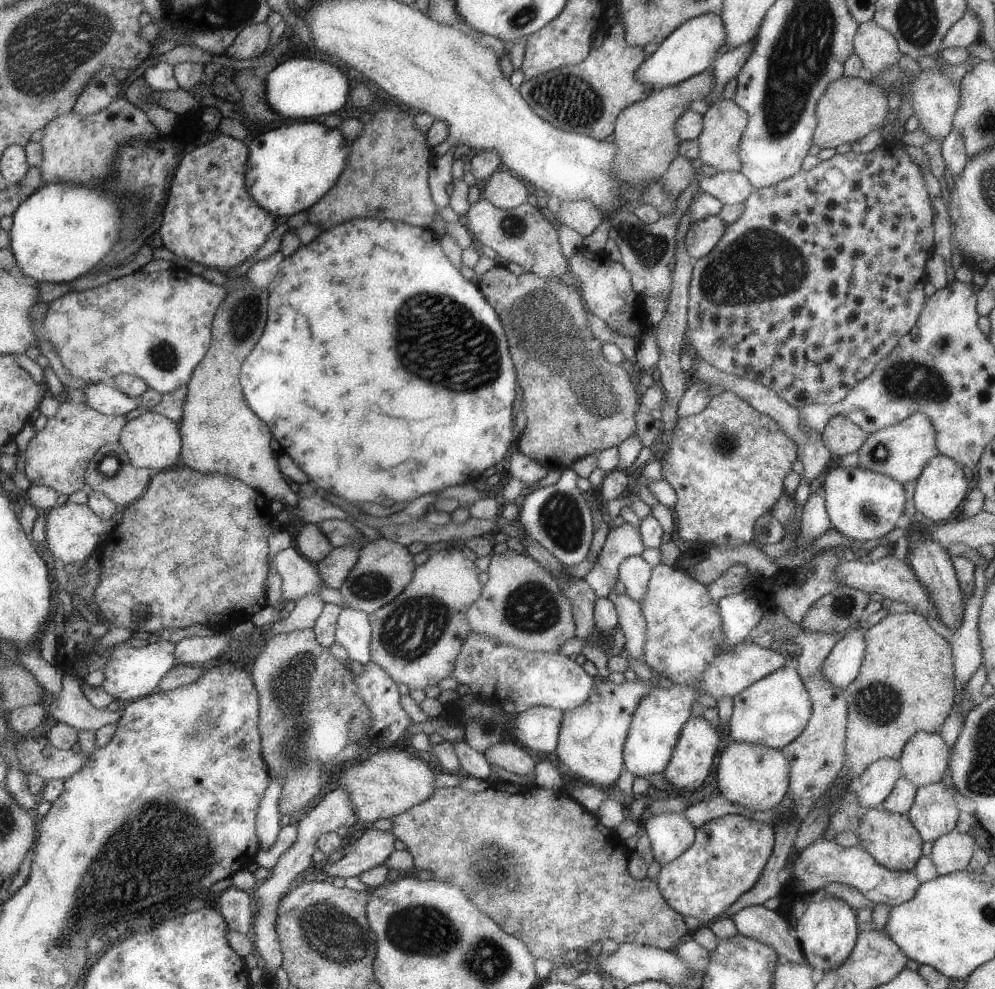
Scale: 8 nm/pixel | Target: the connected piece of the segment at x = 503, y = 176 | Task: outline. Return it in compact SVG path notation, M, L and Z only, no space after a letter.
M501 169L488 179L484 196L496 208L511 209L527 201L528 190L524 180L510 171Z

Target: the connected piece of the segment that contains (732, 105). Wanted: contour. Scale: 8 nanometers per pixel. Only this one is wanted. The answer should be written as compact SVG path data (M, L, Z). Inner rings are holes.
M722 98L720 101L709 106L704 116L702 134L698 136L700 142L700 155L698 158L703 164L708 164L716 168L717 172L722 171L740 171L743 167L742 153L740 152L740 143L742 142L743 132L750 122L747 111L740 108L734 100Z

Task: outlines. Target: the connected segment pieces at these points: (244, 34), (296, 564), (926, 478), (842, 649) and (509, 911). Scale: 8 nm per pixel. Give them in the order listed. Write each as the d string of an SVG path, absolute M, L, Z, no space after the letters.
M265 22L252 24L236 36L234 42L225 50L230 58L246 59L263 56L270 44L270 28Z
M293 547L278 552L270 562L272 568L282 577L281 606L287 602L296 602L304 596L320 596L328 588L317 564L302 556Z
M939 453L916 480L915 508L936 525L944 522L964 500L968 490L963 465Z
M856 626L840 639L824 663L824 676L835 686L846 690L860 672L866 654L866 630Z
M500 780L478 794L464 792L459 786L444 787L436 789L426 802L393 816L391 822L392 834L406 844L413 856L415 873L430 872L436 880L456 885L473 898L474 892L478 892L475 899L480 906L490 902L488 898L492 896L492 908L498 908L492 920L528 944L537 958L546 958L555 965L565 962L562 954L566 950L586 952L598 940L610 938L618 944L636 943L675 951L678 940L690 934L684 915L668 904L656 878L636 880L628 874L624 866L624 840L588 809L576 806L565 789L520 786Z

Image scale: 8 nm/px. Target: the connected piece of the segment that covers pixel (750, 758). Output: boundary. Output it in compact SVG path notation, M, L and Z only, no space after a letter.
M730 739L719 758L718 786L728 802L754 812L764 812L774 811L787 800L791 786L791 764L781 749Z

